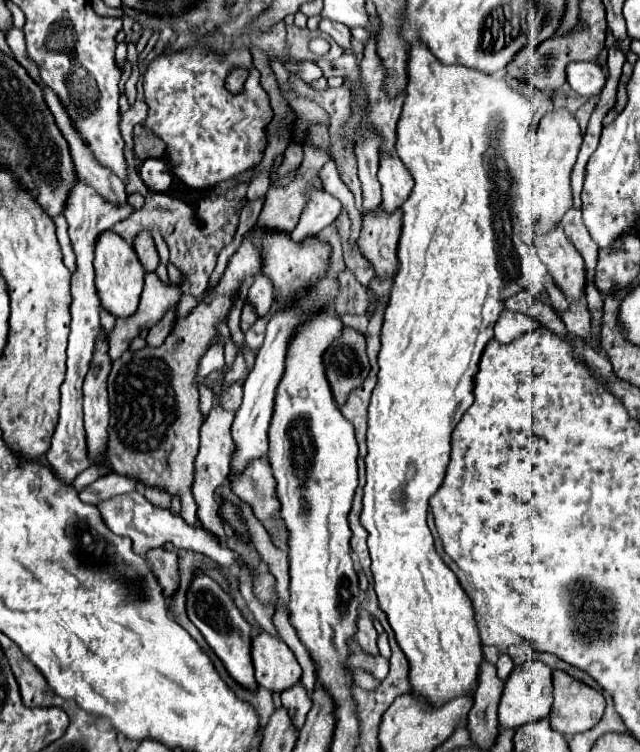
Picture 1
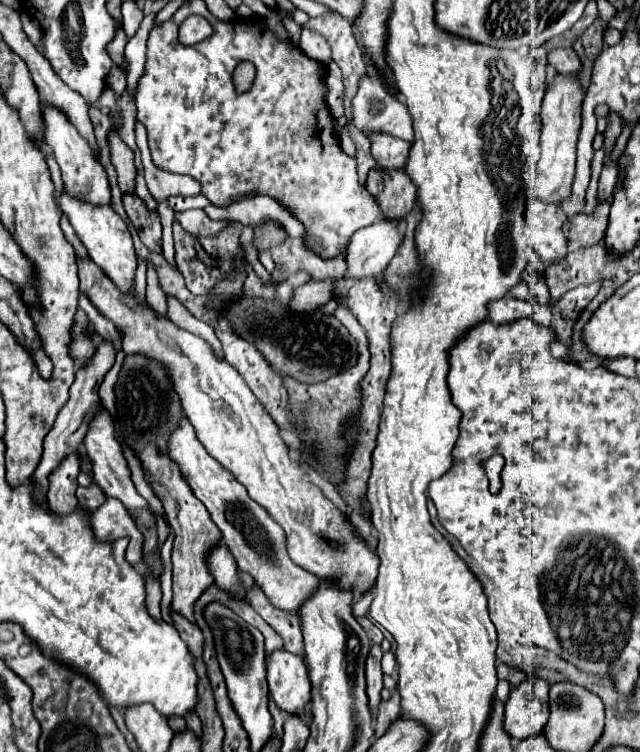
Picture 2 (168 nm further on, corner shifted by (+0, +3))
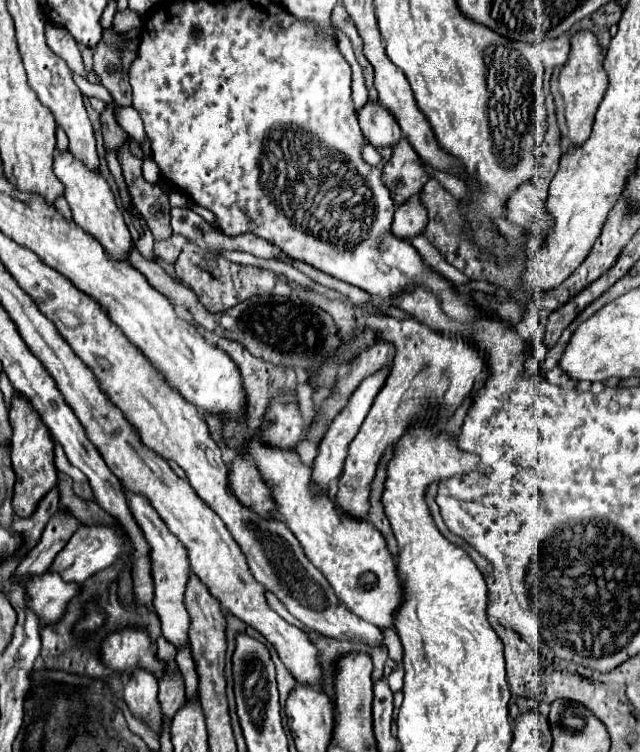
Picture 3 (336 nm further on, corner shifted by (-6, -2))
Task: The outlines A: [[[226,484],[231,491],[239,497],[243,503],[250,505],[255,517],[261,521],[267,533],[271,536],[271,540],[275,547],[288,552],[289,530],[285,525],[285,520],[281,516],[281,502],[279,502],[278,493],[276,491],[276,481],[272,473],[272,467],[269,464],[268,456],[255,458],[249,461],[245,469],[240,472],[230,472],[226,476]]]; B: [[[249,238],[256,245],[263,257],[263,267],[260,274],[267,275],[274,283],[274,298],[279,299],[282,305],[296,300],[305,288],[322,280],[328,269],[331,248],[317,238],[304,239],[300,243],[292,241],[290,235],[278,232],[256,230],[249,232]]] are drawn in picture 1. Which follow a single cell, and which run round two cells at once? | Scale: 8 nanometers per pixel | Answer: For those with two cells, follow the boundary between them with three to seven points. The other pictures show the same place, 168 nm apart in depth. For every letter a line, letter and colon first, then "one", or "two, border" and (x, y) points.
A: one
B: one

